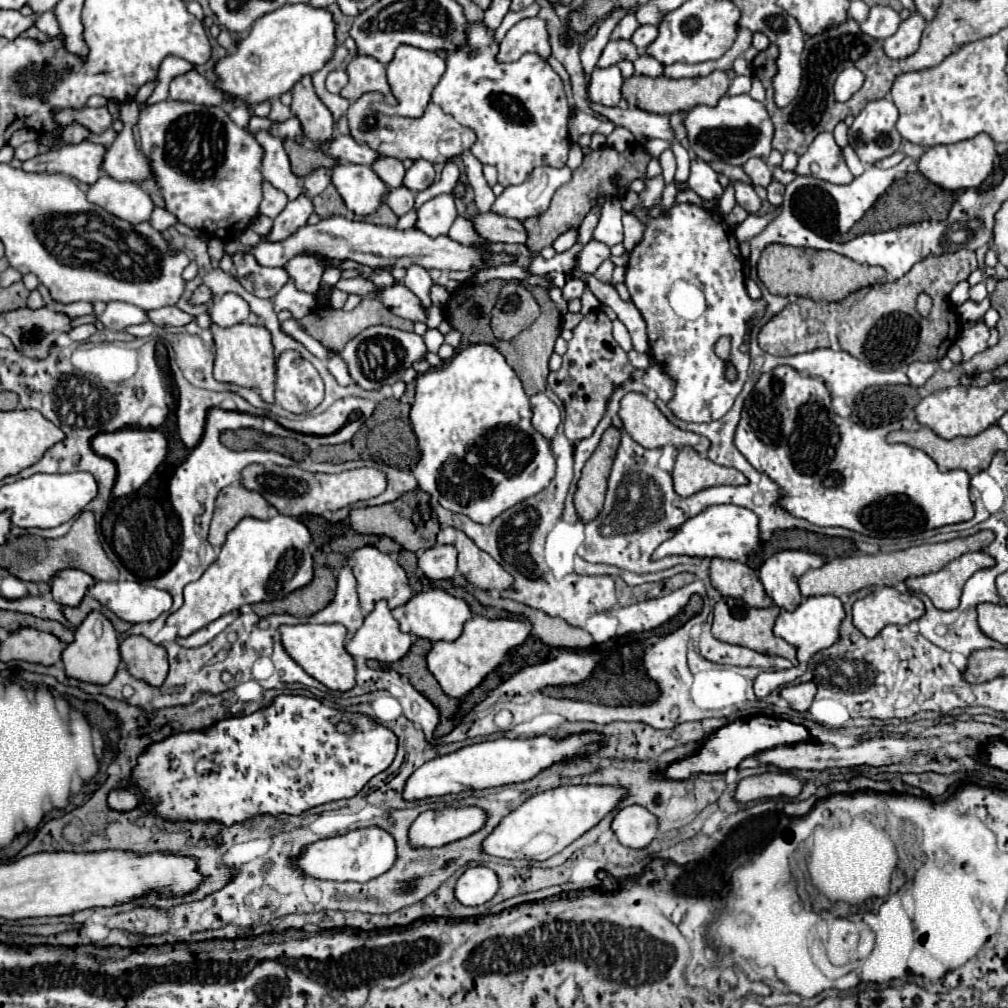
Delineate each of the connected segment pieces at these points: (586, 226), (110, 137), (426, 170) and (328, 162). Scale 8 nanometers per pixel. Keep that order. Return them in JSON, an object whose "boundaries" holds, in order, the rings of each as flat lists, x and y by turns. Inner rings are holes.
{"boundaries":[[[592,208,592,210,588,212,588,216,584,218,584,222,580,224,580,228,578,228,578,238,576,238,576,242,578,242,580,246,586,246,586,244,592,240,594,222,598,222,598,214,600,214,600,208]],[[106,128,102,134,90,134,88,136,88,140,90,142,98,142,98,144,104,144,104,146,110,146,112,142,114,142,114,138,116,138,116,132,112,130,112,128]],[[416,160,414,166,406,172,406,178,404,178,404,186,410,188,412,192,420,192,420,190,426,190,428,186,434,184,434,164,428,162,428,160]],[[284,140,284,148,286,148,286,154,290,158,290,164,292,164,292,172,296,176,306,176,310,174,312,170,316,168,330,168,334,166,334,158,326,156,320,148,304,148,302,144,294,142,294,140]]]}

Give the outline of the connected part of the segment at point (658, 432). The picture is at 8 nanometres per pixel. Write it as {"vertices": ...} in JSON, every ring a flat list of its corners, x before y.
{"vertices":[[628,392,622,400,620,400,620,410,618,410,618,416,622,420,622,426,624,430,632,436,634,442,638,442,640,446,644,448,662,448,662,446,692,446,696,452,704,454,710,446,708,438,702,438,694,432,684,432,680,428,676,428,674,424,670,424,664,414,654,406,654,402,650,402,644,394,638,394,638,392]]}

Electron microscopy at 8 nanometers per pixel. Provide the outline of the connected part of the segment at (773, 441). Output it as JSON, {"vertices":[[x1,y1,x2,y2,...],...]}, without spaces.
{"vertices":[[776,366,758,378,750,398,744,402,734,432,734,446,760,474,778,484,778,506,816,526,840,526,864,536,900,538,970,520,974,516,968,496,970,476,964,470,940,472,936,462,922,450,906,444,888,444,886,434,890,430,894,430,892,424,864,428,850,418,838,416,830,408,830,392,822,380,800,376,790,366]]}

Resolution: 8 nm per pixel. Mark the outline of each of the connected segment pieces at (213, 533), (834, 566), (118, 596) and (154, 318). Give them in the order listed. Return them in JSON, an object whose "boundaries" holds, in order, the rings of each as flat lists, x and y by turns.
{"boundaries":[[[232,484,222,488,216,498,208,542,212,546,222,546,226,540,226,534,246,516,260,518,260,520,270,518,268,502,260,494,250,492,244,486]],[[982,530,976,532,972,536,966,538,956,538,950,542,940,542,940,544,922,544,922,546,912,546,900,552,880,552,880,554,854,554,846,556,846,558,828,558,823,556,825,562,822,568,816,570,808,570,798,578,798,586,800,586,800,594,804,598,810,596,818,596,818,594,834,594,834,596,842,596,842,594,852,594,856,590,862,590,866,586,872,584,886,584,886,586,894,586,902,580,906,580,908,576,922,576,922,574,930,574,934,570,942,570,942,566,946,566,948,562,952,562,954,558,966,554,966,552,974,552,974,550,984,550,986,546,990,546,990,542,994,542,994,534,990,530]],[[96,582,88,594,130,624,152,622,172,606,168,592,142,582]],[[164,306,158,310,150,310,148,314,150,314,150,322,158,326,186,326,196,320,192,314,180,310,178,306]]]}

